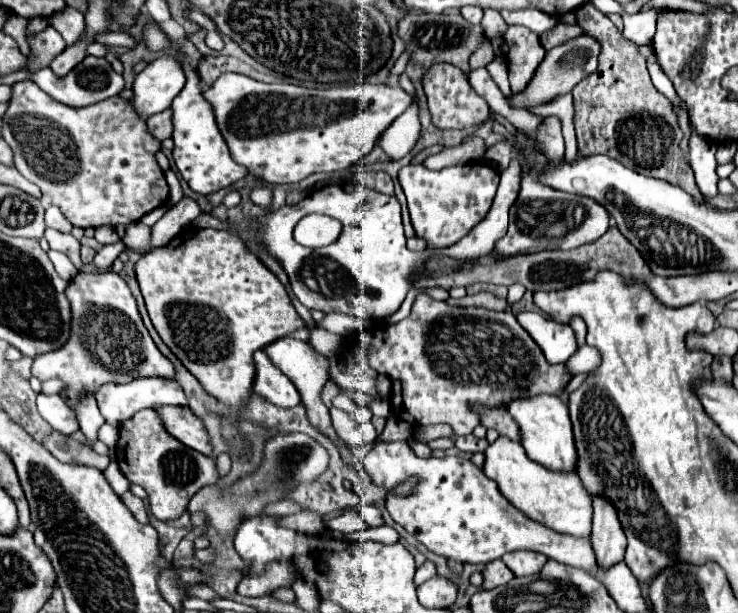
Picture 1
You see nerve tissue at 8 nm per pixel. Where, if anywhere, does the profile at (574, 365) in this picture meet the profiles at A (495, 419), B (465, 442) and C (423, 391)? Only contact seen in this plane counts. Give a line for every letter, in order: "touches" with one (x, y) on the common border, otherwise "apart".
A: apart
B: apart
C: touches (568, 369)

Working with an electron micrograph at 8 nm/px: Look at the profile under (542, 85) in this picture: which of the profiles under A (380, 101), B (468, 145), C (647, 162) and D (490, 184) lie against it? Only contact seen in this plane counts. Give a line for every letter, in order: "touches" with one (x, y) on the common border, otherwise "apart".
A: apart
B: apart
C: touches (585, 76)
D: apart

